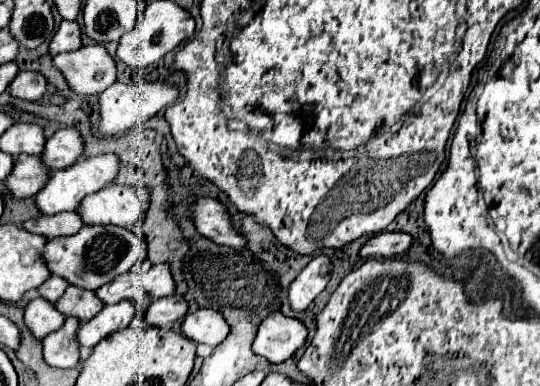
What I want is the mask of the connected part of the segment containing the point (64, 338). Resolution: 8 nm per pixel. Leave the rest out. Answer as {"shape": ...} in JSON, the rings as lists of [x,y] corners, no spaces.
{"shape":[[[69,317],[59,331],[49,333],[43,339],[43,357],[51,367],[59,369],[77,367],[79,363],[77,341],[75,341],[77,329],[81,329],[81,321],[73,321],[73,317]]]}

